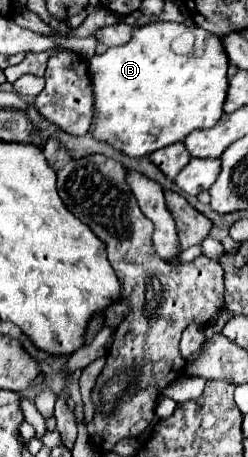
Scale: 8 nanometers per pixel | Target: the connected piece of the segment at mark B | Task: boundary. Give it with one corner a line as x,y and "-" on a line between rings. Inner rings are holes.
151,22
137,28
131,40
123,46
109,48
105,54
95,54
89,60
91,66
91,88
93,88
93,110
95,120
91,134
95,140
113,146
127,156
147,156
159,148
181,142
189,132
211,128
223,114
223,102
227,96
227,68
229,60
221,46
219,36
201,30
199,26
187,28
183,24
171,22
-
173,40
189,40
187,52
177,54
171,46

